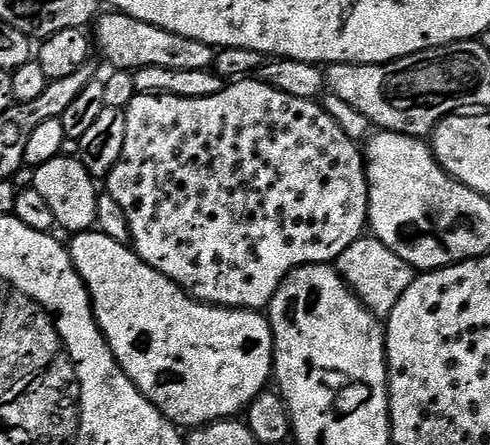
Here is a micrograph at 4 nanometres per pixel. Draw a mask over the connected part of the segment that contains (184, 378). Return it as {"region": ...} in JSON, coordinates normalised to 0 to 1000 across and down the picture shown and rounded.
{"region":[[[198,515],[176,519],[173,526],[153,526],[141,537],[139,560],[143,582],[155,602],[155,611],[167,622],[176,654],[184,661],[184,679],[192,688],[192,708],[200,721],[200,735],[216,757],[224,789],[233,804],[247,818],[249,834],[278,863],[278,872],[296,894],[302,897],[345,948],[353,948],[365,962],[410,962],[427,957],[433,948],[455,944],[478,944],[496,926],[510,919],[510,912],[553,865],[559,836],[559,748],[551,735],[549,712],[541,703],[522,697],[471,697],[467,688],[431,688],[418,679],[406,679],[402,670],[390,670],[380,654],[365,647],[353,625],[318,611],[290,582],[284,571],[273,569],[265,553],[245,548],[229,539],[229,530],[202,526]]]}

